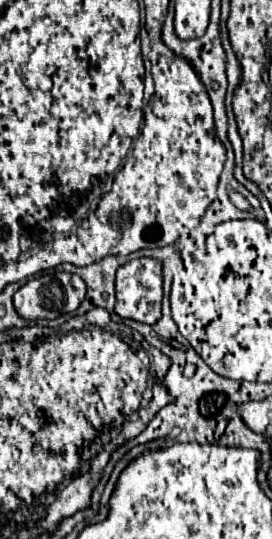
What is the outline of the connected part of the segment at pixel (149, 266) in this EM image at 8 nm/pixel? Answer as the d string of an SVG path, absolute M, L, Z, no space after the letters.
M154 258L130 260L116 272L116 306L114 312L122 318L132 318L144 324L154 324L160 320L162 302L162 262Z

